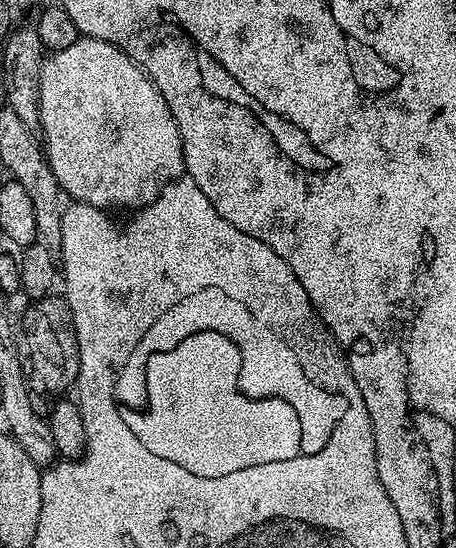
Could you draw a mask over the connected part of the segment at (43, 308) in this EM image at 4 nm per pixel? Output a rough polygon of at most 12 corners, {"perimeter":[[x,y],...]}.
{"perimeter":[[65,296],[26,313],[28,365],[50,393],[78,380],[80,351]]}

